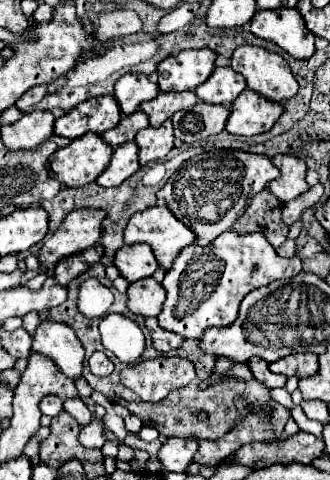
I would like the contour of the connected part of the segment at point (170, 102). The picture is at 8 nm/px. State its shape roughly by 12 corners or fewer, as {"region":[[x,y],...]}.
{"region":[[160,92],[140,104],[150,126],[196,104],[194,92]]}

